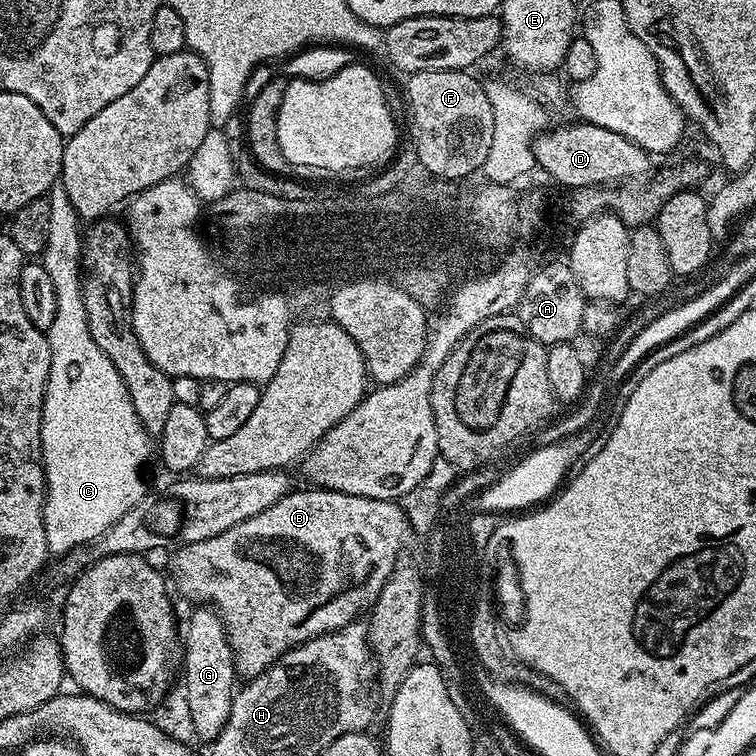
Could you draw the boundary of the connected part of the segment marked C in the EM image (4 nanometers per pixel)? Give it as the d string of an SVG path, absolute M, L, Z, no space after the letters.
M59 182L53 186L49 200L50 232L47 235L45 248L42 253L42 263L46 274L50 274L50 278L54 278L54 294L58 294L58 310L54 314L54 323L50 325L50 330L46 333L48 345L50 346L50 374L48 375L48 385L44 395L42 430L40 433L42 434L42 458L44 459L44 525L46 526L46 542L48 543L49 553L53 557L62 558L67 552L91 545L105 530L110 526L114 526L114 522L118 522L118 518L122 518L122 514L126 514L126 510L130 510L130 506L134 506L144 497L146 494L146 487L144 488L144 463L148 460L150 437L142 426L138 414L134 414L134 402L130 402L130 394L126 390L118 370L114 370L114 362L110 362L110 358L106 358L106 354L102 354L102 350L98 350L98 342L94 342L94 338L90 338L90 326L86 322L86 306L84 305L82 290L80 289L82 283L82 221L80 215L74 210L64 185Z

